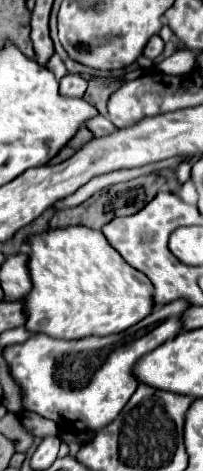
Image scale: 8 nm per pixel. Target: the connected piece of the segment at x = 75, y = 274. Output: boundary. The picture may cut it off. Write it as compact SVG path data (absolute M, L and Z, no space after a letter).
M84 226L54 228L28 236L26 244L30 246L26 266L32 280L32 290L24 302L24 328L28 332L42 332L62 340L84 338L86 334L106 336L122 332L126 326L134 326L134 322L140 322L152 312L150 294L154 292L154 286L150 286L150 280L142 272L126 266L126 260L110 246L100 230L90 230Z

